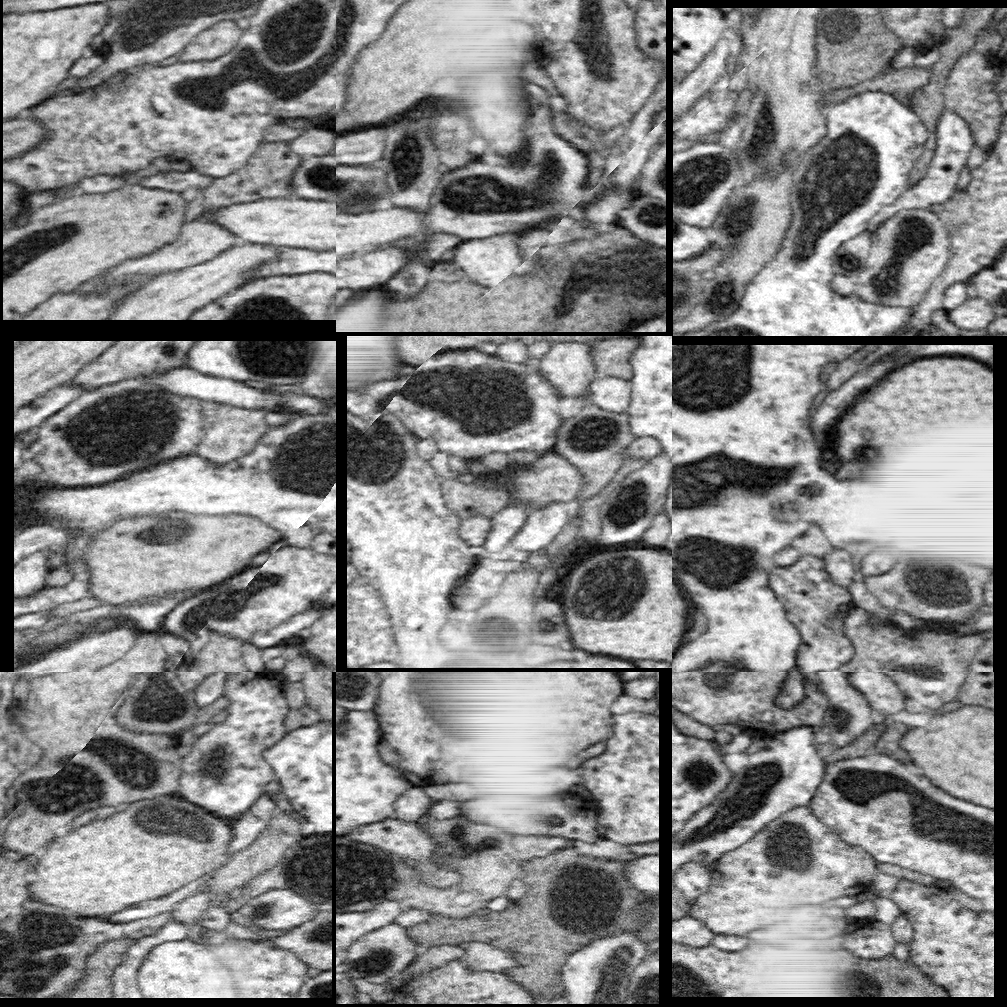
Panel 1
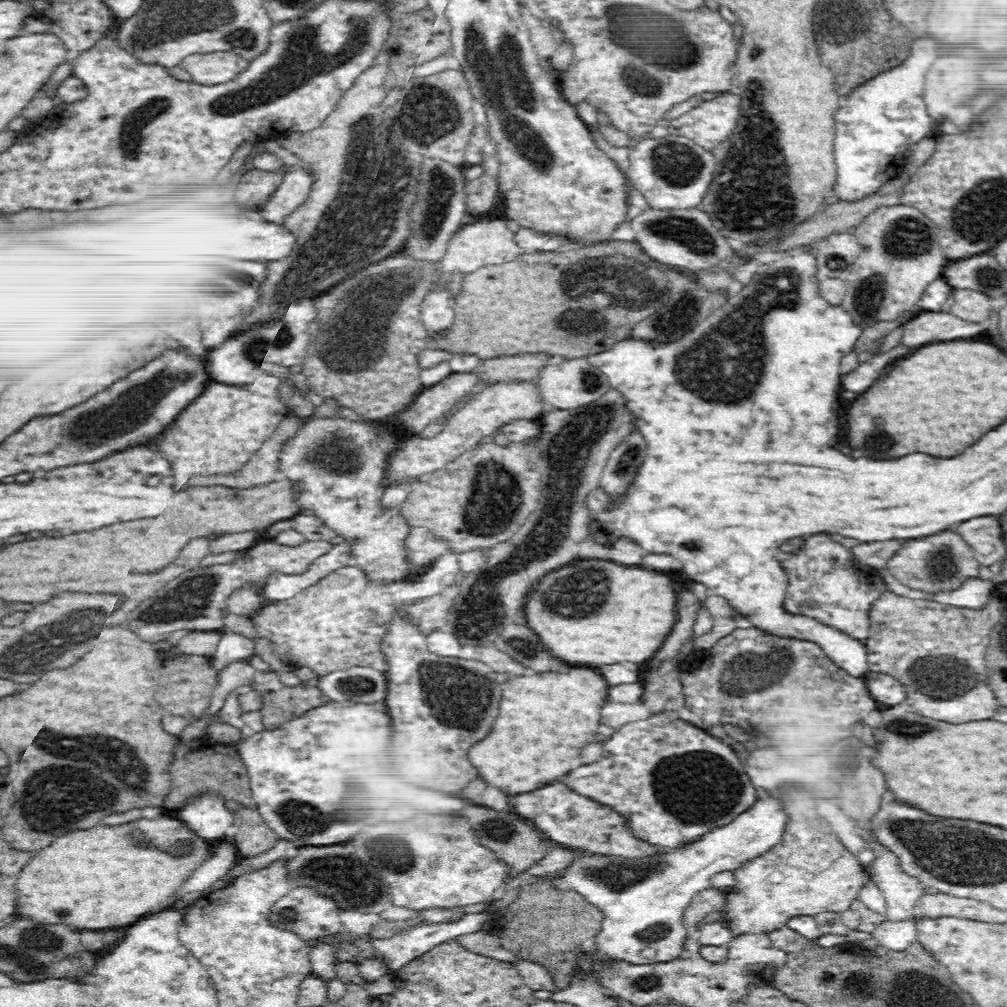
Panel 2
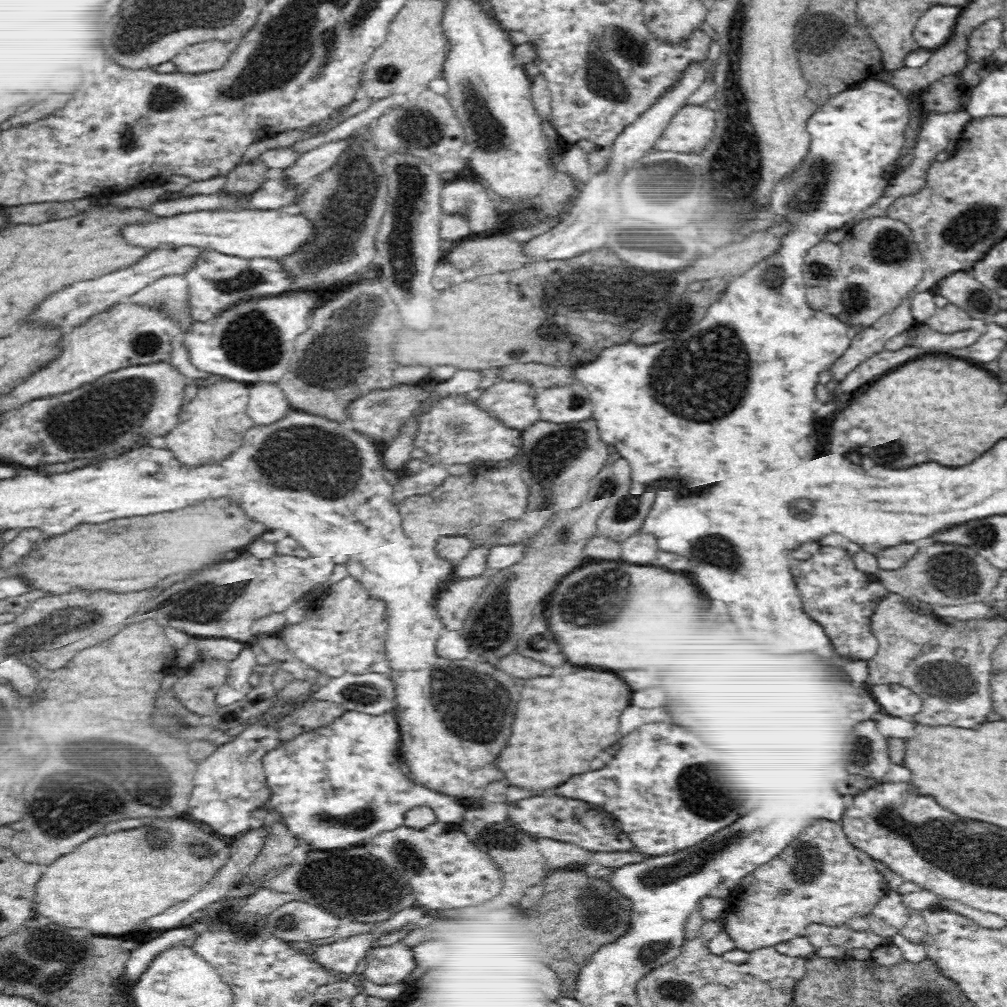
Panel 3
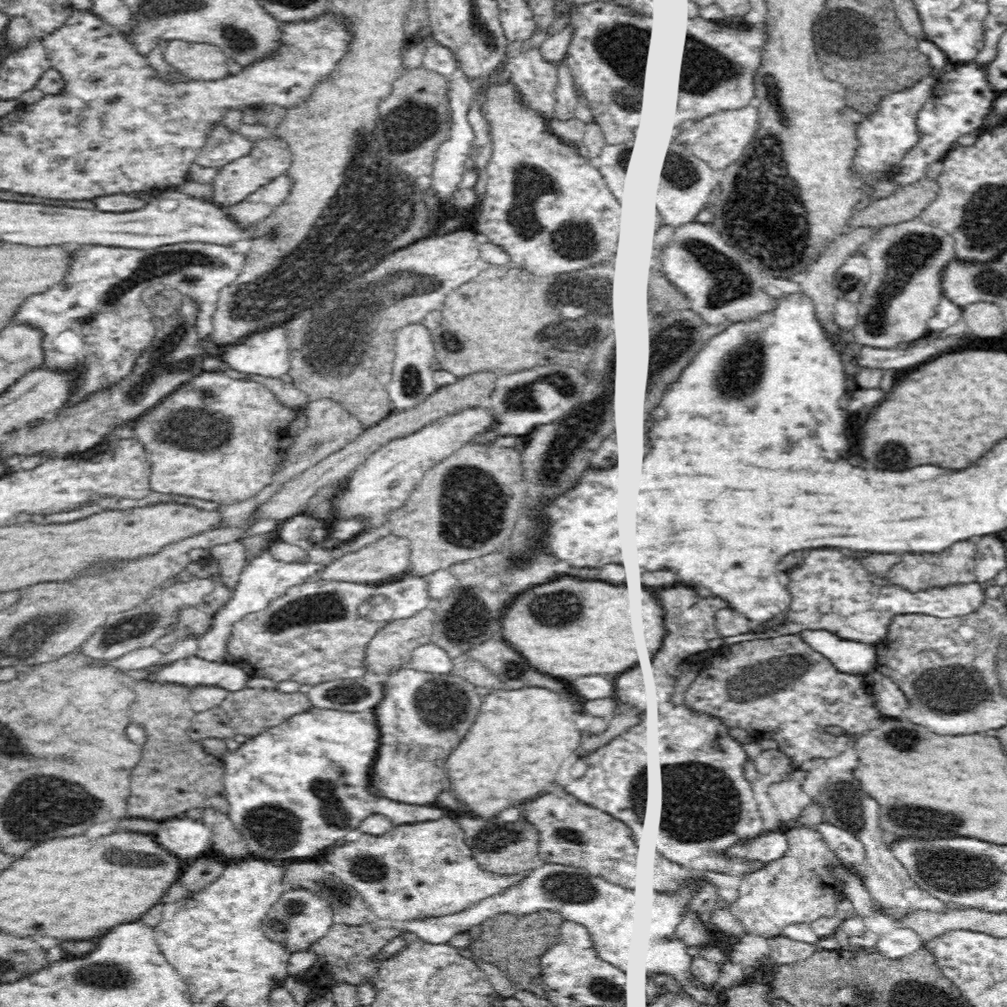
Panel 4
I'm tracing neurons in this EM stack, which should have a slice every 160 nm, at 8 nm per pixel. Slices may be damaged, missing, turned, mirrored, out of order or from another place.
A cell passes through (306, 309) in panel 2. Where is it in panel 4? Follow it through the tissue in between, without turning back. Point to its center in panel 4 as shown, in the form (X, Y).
(267, 354)

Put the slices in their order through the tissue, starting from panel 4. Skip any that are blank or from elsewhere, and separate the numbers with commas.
4, 2, 3, 1

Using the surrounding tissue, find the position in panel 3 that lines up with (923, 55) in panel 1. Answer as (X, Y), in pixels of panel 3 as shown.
(899, 60)

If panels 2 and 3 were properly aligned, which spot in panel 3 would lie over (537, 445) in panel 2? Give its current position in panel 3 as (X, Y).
(517, 460)

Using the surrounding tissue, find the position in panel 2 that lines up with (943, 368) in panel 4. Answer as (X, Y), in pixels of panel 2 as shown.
(927, 357)

